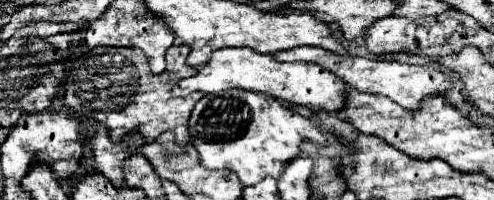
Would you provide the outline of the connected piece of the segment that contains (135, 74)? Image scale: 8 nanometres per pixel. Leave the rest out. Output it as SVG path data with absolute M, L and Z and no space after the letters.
M185 44L171 46L167 50L167 68L161 74L153 74L149 70L149 60L137 48L93 48L89 52L89 56L71 60L71 70L67 72L67 80L65 80L65 104L77 116L83 114L85 118L101 120L109 128L113 140L119 140L121 136L125 136L133 130L139 130L143 138L157 138L159 134L163 134L167 130L185 126L189 122L189 114L193 112L193 106L203 98L203 94L189 94L185 98L177 98L171 94L171 88L177 84L177 80L197 74L197 68L187 66L187 62L185 62L187 56L189 56L189 46L185 46Z

